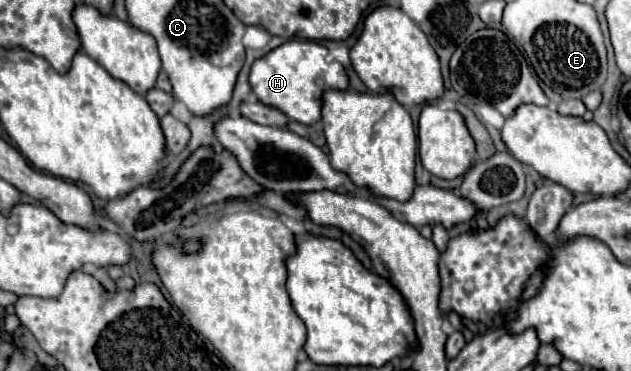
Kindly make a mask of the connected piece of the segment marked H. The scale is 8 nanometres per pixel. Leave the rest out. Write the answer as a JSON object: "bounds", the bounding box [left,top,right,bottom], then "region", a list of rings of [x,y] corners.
{"bounds":[250,40,348,124],"region":[[[288,40],[252,64],[250,86],[262,104],[284,112],[290,120],[314,124],[320,120],[322,94],[330,88],[346,90],[348,76],[340,62],[328,60],[326,46],[312,40]]]}

